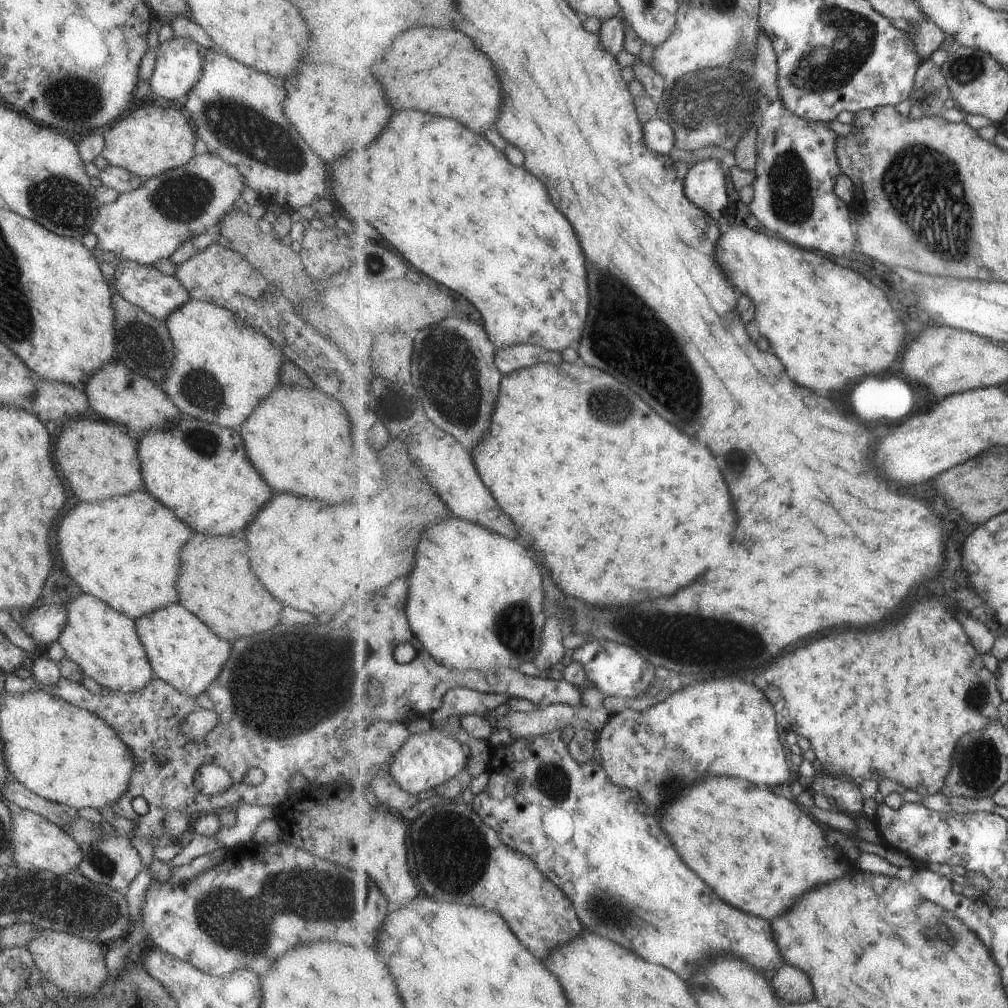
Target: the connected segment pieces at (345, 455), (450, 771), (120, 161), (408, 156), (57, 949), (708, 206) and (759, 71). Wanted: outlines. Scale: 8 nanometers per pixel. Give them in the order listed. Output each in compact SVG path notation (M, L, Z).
M282 386L258 403L256 410L248 416L248 420L240 426L240 436L244 440L244 450L252 462L252 466L260 472L260 476L278 492L292 492L298 496L308 496L316 500L324 500L328 504L350 502L352 498L368 498L375 500L376 492L382 490L382 474L384 470L378 466L378 454L364 442L364 448L358 448L358 442L352 442L350 422L346 410L338 400L324 394L318 388L304 386Z
M432 728L429 731L416 733L398 751L392 765L386 769L389 777L400 784L401 792L418 794L424 790L438 789L455 776L458 776L468 766L468 754L462 742L452 733Z
M156 104L135 105L127 114L102 130L102 133L105 145L101 155L110 165L124 168L142 180L190 161L194 156L194 142L197 139L194 126L185 112L178 114L172 108L162 108Z
M418 110L398 112L392 118L392 122L388 124L388 128L384 130L384 134L376 142L372 142L372 146L368 146L366 150L364 148L350 150L346 156L336 160L336 164L332 168L334 168L332 170L334 172L334 190L331 190L329 208L333 215L340 218L346 225L357 230L366 230L371 234L372 228L366 228L364 220L374 224L384 234L384 236L378 234L376 237L383 239L387 244L392 242L406 256L408 262L412 262L416 268L420 268L428 276L432 274L432 278L436 278L438 282L450 286L452 290L464 294L466 298L470 298L482 310L486 324L488 324L488 332L492 334L492 338L496 338L497 350L517 344L540 344L540 347L545 349L564 352L566 348L574 347L572 346L574 342L582 340L592 298L590 298L590 284L588 284L588 256L582 248L580 236L578 236L576 228L572 226L572 222L568 220L568 216L564 216L558 210L558 206L552 202L552 196L550 196L546 184L532 172L514 166L508 160L506 152L502 152L500 148L490 144L484 136L480 136L480 134L468 130L464 124L448 120L448 118L434 118L432 114L424 114Z
M42 929L32 937L26 948L30 951L36 966L53 982L57 988L68 996L86 995L88 998L99 993L99 989L106 984L109 972L105 963L105 956L100 947L102 942L89 941L70 933L61 933L50 929Z
M704 159L692 165L685 182L690 200L710 214L728 208L728 173L729 169L718 159Z
M760 29L757 36L757 62L753 74L758 86L769 98L770 104L781 99L781 86L779 85L779 54L771 36Z

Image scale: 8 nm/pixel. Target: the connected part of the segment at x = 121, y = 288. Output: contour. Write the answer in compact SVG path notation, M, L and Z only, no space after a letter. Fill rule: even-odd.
M119 261L114 276L110 280L112 292L117 293L133 305L144 309L154 318L165 322L165 318L179 306L190 300L188 291L174 275L166 275L152 265L143 265L134 261Z

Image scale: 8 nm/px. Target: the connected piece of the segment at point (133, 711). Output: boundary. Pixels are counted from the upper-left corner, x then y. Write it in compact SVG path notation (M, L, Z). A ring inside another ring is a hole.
M402 578L396 580L392 586L384 588L380 600L372 600L368 606L348 606L342 608L340 618L338 614L332 616L332 620L324 626L324 630L334 636L318 636L318 634L302 634L298 628L288 628L284 624L276 624L272 630L266 630L262 634L254 634L250 638L238 638L231 642L231 653L223 664L221 673L214 679L204 692L195 697L183 695L178 689L154 677L149 683L138 690L119 691L106 690L100 694L94 694L86 689L82 682L72 682L62 677L56 684L43 686L34 675L21 679L15 672L7 673L5 690L9 693L23 693L44 688L50 694L60 697L63 701L79 706L97 714L110 725L120 740L126 744L126 748L132 750L132 756L136 758L129 783L125 791L111 802L117 816L124 816L135 824L127 834L128 838L141 839L143 836L160 838L163 836L161 823L171 810L178 810L186 816L192 814L217 813L235 811L242 804L270 805L275 807L283 803L294 791L289 788L288 779L291 774L300 772L314 784L337 784L347 777L356 778L355 764L350 753L350 746L358 742L364 742L368 738L368 730L376 721L388 721L389 723L404 722L408 724L414 719L423 720L422 715L428 710L436 712L445 705L446 693L451 688L470 687L483 693L506 693L513 697L527 698L532 702L543 706L547 704L569 704L580 708L582 706L582 688L572 684L565 678L552 680L525 675L518 669L503 667L500 672L481 670L462 670L448 666L437 659L427 646L414 634L409 617L408 596L410 596L410 580ZM412 642L418 648L418 654L410 662L410 666L398 662L396 648L400 644ZM199 710L211 710L219 716L216 726L203 736L202 741L193 741L188 738L180 726L189 714ZM360 730L364 730L364 736L360 738ZM160 756L164 756L165 762L160 763ZM201 764L217 764L225 768L232 779L232 786L217 794L207 797L195 786L194 773ZM258 767L265 773L264 781L258 786L248 786L243 782L248 768ZM142 796L149 804L149 811L145 815L139 815L132 808L132 800Z

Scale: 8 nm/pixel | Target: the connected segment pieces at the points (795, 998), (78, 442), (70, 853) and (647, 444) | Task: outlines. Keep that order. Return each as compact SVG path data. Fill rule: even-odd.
M786 964L778 972L774 982L776 982L776 990L780 990L780 998L788 998L790 1002L810 1002L816 998L812 978L796 966Z
M84 416L65 420L63 424L54 448L54 458L78 500L90 502L120 494L124 496L142 486L136 458L137 442L132 435L128 435L127 430L112 421L90 421Z
M10 801L5 803L12 819L11 845L14 866L24 871L52 871L57 875L77 870L75 866L81 861L83 854L74 837L30 809L19 807Z
M564 361L557 365L541 362L503 377L499 401L489 433L472 452L484 482L492 489L503 509L516 520L517 529L532 542L536 554L548 568L550 578L564 590L566 596L584 598L586 602L600 604L628 604L658 598L664 594L676 594L680 588L690 586L710 570L710 564L718 554L730 548L738 530L738 516L730 486L724 478L718 458L700 440L690 438L672 422L662 418L640 394L622 384L616 376L594 366L580 366Z

